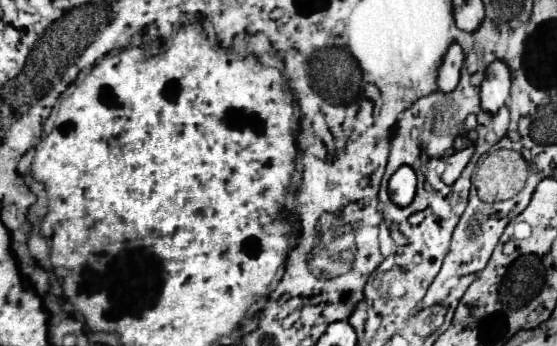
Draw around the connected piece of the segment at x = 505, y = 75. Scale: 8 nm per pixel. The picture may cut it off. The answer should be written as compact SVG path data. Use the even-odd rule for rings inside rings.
M496 60L492 62L492 66L488 66L486 76L482 80L480 92L482 110L496 112L500 106L506 104L508 96L510 96L510 68L506 66L504 60Z

